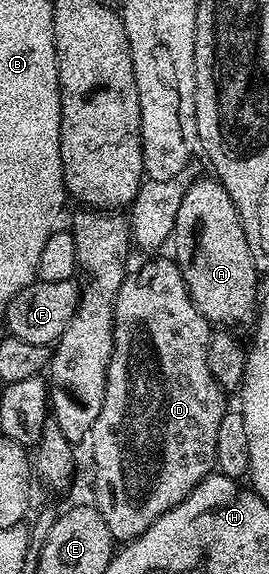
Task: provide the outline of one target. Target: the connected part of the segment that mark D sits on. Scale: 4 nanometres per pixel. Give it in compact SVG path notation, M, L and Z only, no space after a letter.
M172 258L169 259L153 259L150 263L145 263L137 272L126 274L123 285L119 289L117 294L117 300L113 302L113 352L111 353L111 361L109 362L109 368L107 369L107 389L105 390L105 396L103 397L103 409L99 409L99 417L95 421L93 430L91 432L91 444L93 443L93 499L92 502L95 504L97 511L103 517L103 521L107 521L107 529L111 529L114 540L117 541L128 541L130 539L138 539L144 531L151 526L153 522L159 517L163 517L163 513L167 513L171 509L175 509L175 505L179 505L185 500L190 493L192 493L198 485L203 482L207 476L214 474L217 466L217 458L215 457L215 436L219 434L219 421L223 421L227 410L227 399L226 392L222 391L221 387L215 381L215 377L211 377L211 369L207 369L207 349L209 348L209 340L211 338L211 324L201 316L199 309L191 301L189 296L189 290L187 285L183 281L181 276L181 270L177 268L176 262Z

